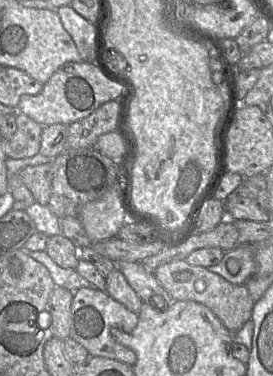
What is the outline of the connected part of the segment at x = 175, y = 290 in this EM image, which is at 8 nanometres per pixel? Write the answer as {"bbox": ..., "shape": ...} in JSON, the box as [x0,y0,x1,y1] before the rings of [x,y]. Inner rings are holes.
{"bbox":[154,260,254,335],"shape":[[[180,260],[160,265],[154,275],[173,301],[194,301],[208,307],[233,335],[252,317],[254,301],[246,286],[233,285],[208,268]]]}

